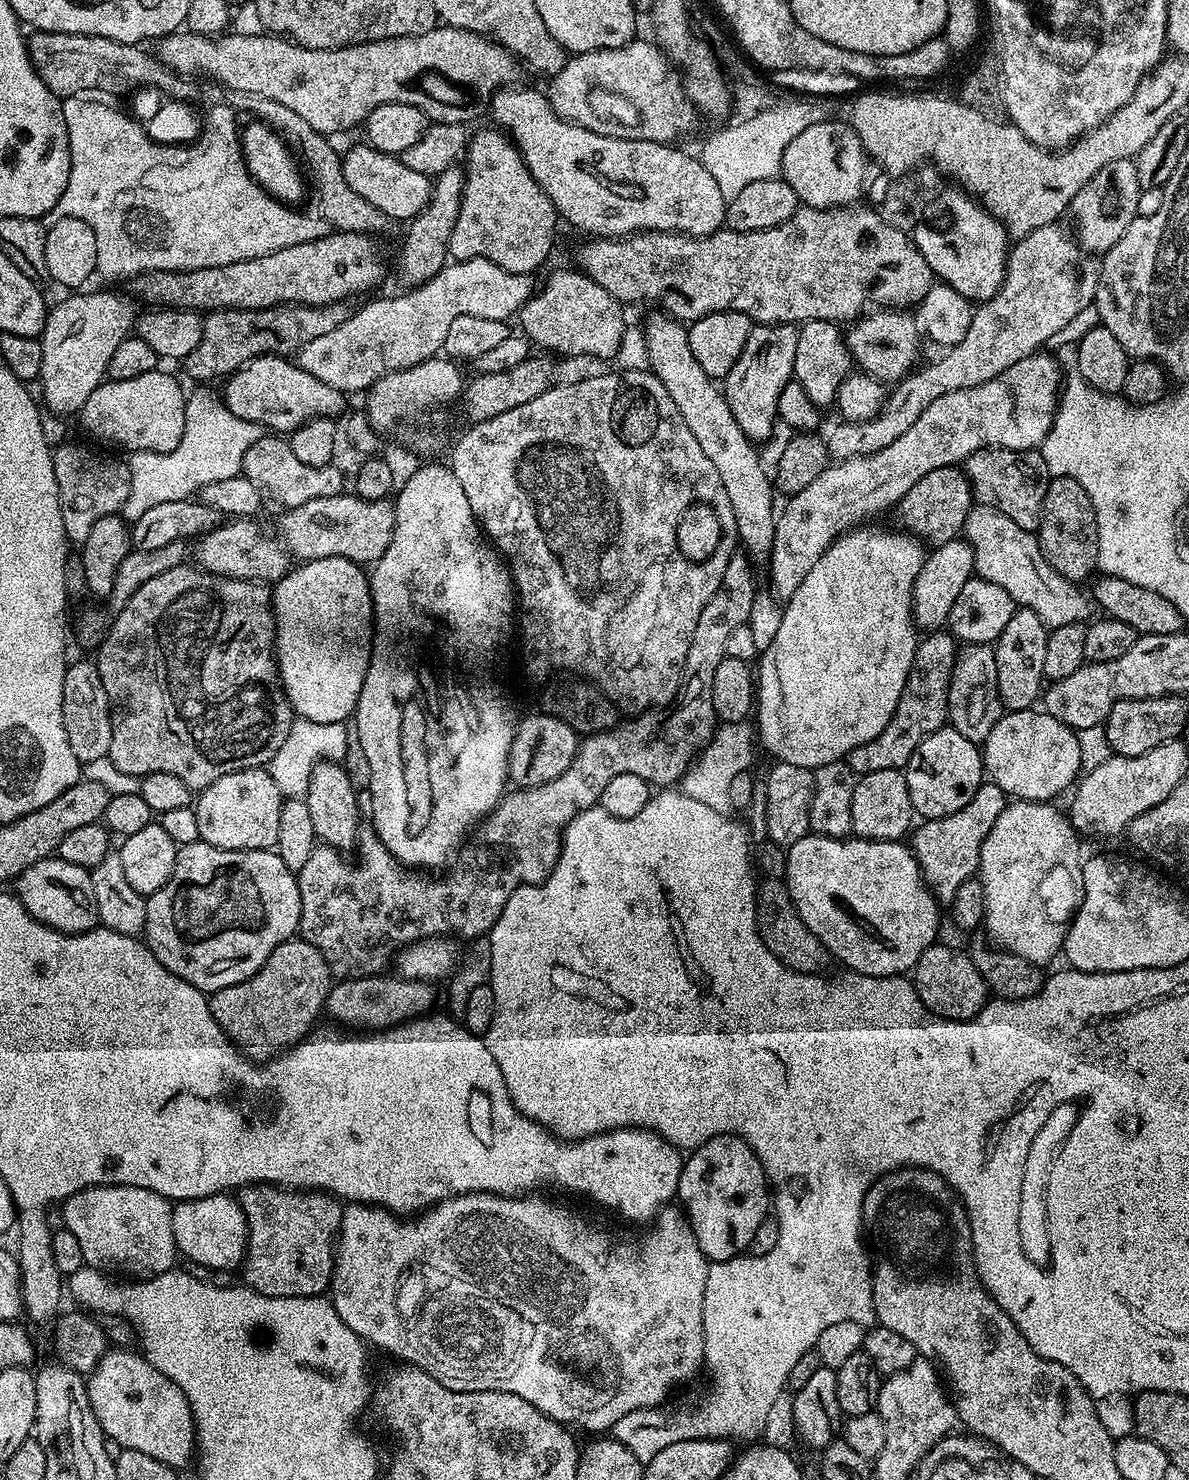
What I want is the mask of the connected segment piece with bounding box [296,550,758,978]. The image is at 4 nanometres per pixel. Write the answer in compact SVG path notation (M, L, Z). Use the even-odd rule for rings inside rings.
M740 550L733 552L730 562L726 562L726 574L722 574L720 588L714 598L706 602L702 614L698 614L698 626L694 626L693 641L686 654L684 679L680 681L678 698L663 708L633 715L625 724L624 721L617 723L616 727L608 728L605 732L585 735L580 741L580 750L574 762L570 762L569 769L554 778L554 782L512 790L501 796L496 807L477 823L470 839L463 845L464 869L461 872L445 880L427 880L424 877L427 875L396 860L372 830L359 833L360 861L353 868L340 864L341 853L337 849L317 846L310 858L306 858L306 866L302 866L296 877L302 898L299 935L310 942L310 946L314 946L322 958L326 958L333 977L355 978L383 973L387 969L384 967L393 963L401 948L428 940L431 936L447 936L461 941L472 940L475 936L487 937L514 890L518 890L521 884L540 884L555 870L560 860L564 828L582 810L597 807L602 790L606 790L606 785L618 778L618 774L638 774L638 778L653 786L675 785L717 732L718 721L712 701L714 670L718 670L718 662L722 662L726 656L726 642L730 633L738 626L747 624L750 618L758 591L756 580L752 577L752 567L753 561Z

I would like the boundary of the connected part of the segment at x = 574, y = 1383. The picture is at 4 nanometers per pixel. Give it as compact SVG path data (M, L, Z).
M467 1192L465 1196L449 1196L447 1200L441 1200L438 1204L433 1204L427 1210L419 1213L415 1218L401 1218L397 1213L389 1212L386 1208L373 1206L371 1204L349 1203L344 1208L344 1217L340 1223L338 1239L334 1244L334 1255L336 1265L332 1268L332 1283L330 1285L330 1299L334 1310L338 1310L338 1318L358 1334L365 1345L373 1349L381 1348L384 1352L389 1352L392 1356L397 1356L397 1361L405 1365L421 1368L426 1374L430 1374L442 1386L446 1386L455 1392L481 1392L482 1390L494 1390L495 1392L509 1392L518 1394L518 1398L526 1398L530 1406L542 1410L551 1420L557 1420L559 1424L571 1426L573 1429L585 1428L588 1434L604 1434L618 1422L618 1418L630 1414L630 1410L655 1409L668 1395L672 1388L679 1384L684 1384L696 1371L705 1367L704 1362L704 1327L702 1326L702 1298L706 1294L706 1274L708 1273L709 1259L698 1246L698 1238L694 1238L694 1230L688 1225L688 1217L676 1206L665 1206L661 1208L656 1219L651 1221L648 1233L644 1236L644 1241L635 1240L632 1236L615 1236L612 1232L607 1232L604 1228L599 1228L596 1224L591 1224L584 1216L579 1216L572 1208L567 1208L564 1204L555 1204L552 1200L547 1200L544 1194L528 1194L523 1198L520 1196L495 1196L493 1192Z

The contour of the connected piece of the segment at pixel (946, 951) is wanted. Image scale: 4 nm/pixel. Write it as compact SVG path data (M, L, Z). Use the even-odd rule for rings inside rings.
M943 942L933 944L924 951L922 958L918 958L914 969L914 983L925 1006L944 1020L973 1020L984 1009L990 996L971 955L967 951L947 948Z

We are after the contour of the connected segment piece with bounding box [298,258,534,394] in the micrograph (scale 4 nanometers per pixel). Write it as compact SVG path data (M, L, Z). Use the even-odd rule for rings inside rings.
M482 258L449 262L445 264L441 272L434 274L432 280L405 291L408 293L392 299L372 300L360 310L355 309L346 322L337 329L314 338L314 341L303 347L303 350L298 353L299 366L307 373L321 379L322 382L326 382L327 385L334 386L335 389L345 393L367 391L376 381L393 371L435 359L443 349L446 342L446 330L450 330L454 318L473 316L474 318L511 321L511 316L513 319L519 313L521 306L534 295L532 279L533 277L527 272L502 270L502 266Z

